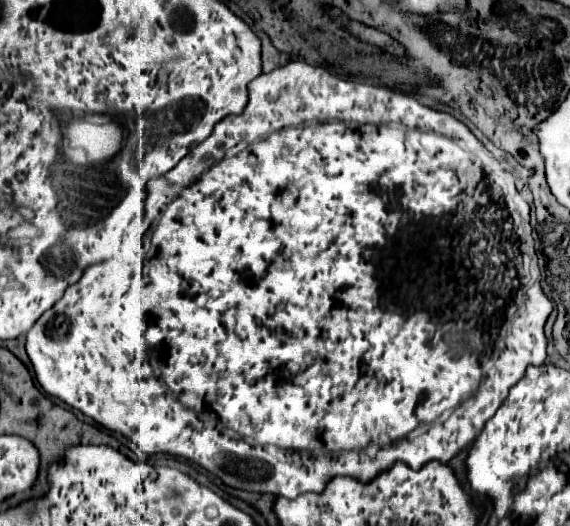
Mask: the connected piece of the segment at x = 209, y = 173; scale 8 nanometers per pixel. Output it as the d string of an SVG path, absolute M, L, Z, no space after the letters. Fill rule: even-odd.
M296 60L296 62L288 62L288 64L286 64L286 66L280 66L280 68L274 68L274 70L272 70L272 72L266 72L266 74L260 74L260 76L258 76L258 78L254 78L254 80L252 80L252 82L250 82L250 86L248 86L248 92L250 92L250 100L248 100L248 106L246 106L246 108L244 108L244 112L242 112L242 114L230 114L230 116L226 116L226 118L222 118L222 120L220 120L220 122L218 122L218 124L216 124L216 126L214 126L214 132L212 132L212 136L210 136L210 138L208 138L208 140L206 140L206 142L202 142L202 144L198 144L198 146L196 146L196 148L194 148L194 150L192 150L192 152L190 152L190 156L188 156L188 158L186 158L186 166L194 166L194 164L192 164L192 162L206 162L206 170L204 170L204 172L202 172L202 174L200 174L200 178L198 178L198 180L194 180L194 182L192 182L192 184L188 184L188 182L182 182L182 178L184 178L184 176L182 176L182 174L184 174L184 166L180 166L180 172L176 172L176 176L168 176L168 174L166 174L166 176L164 176L164 178L160 178L160 180L170 180L170 186L160 186L160 180L156 180L156 182L152 182L152 184L150 184L150 188L148 188L148 200L146 200L146 210L152 210L152 216L154 216L154 218L156 218L156 214L160 214L160 210L164 210L164 208L166 208L166 210L164 210L164 214L162 214L162 218L160 218L160 222L158 222L158 226L156 226L156 228L154 228L154 230L152 230L152 236L150 236L150 248L148 248L148 250L146 250L146 248L144 248L144 238L145 238L145 236L146 236L146 235L147 235L147 234L145 234L145 233L146 233L146 232L143 232L143 229L144 229L144 231L146 231L146 230L147 230L147 229L148 229L148 228L147 228L147 225L146 225L146 226L145 226L145 225L143 225L143 224L144 224L144 223L143 223L143 222L144 222L144 221L143 221L143 219L144 219L144 215L145 215L145 204L144 204L144 214L138 214L138 216L136 216L136 218L132 218L132 222L130 222L130 224L128 224L128 226L126 226L126 230L124 230L124 234L122 234L122 242L120 242L120 244L116 244L116 242L114 242L114 232L112 232L112 224L110 224L110 226L106 226L106 214L108 214L108 218L110 218L110 216L112 216L112 214L114 214L114 206L108 206L108 208L110 208L110 210L106 210L106 212L104 212L104 210L102 210L102 214L98 214L98 212L97 212L97 218L96 218L96 212L88 212L88 214L86 214L86 220L88 220L88 222L92 222L92 226L98 226L98 228L104 228L104 230L108 230L108 232L104 232L104 234L110 234L110 236L112 236L112 238L110 238L110 242L106 242L106 240L108 240L108 238L106 238L106 236L104 236L104 250L110 250L110 258L106 258L106 262L100 262L100 264L92 264L92 266L88 266L88 268L86 268L86 270L84 270L84 274L82 274L82 278L80 278L80 280L78 280L78 282L76 282L76 284L72 284L72 286L68 286L68 290L66 290L66 292L64 292L64 294L62 294L62 298L60 298L60 300L58 300L58 302L56 302L56 304L54 304L54 306L52 306L52 308L50 308L50 310L46 310L46 312L44 312L44 314L42 314L42 316L40 316L40 318L38 318L38 320L36 320L36 324L34 324L34 326L32 326L32 328L30 328L30 330L28 330L28 334L26 334L26 354L28 354L28 358L30 358L30 362L32 362L32 366L34 366L34 372L36 372L36 380L38 380L38 382L40 382L40 386L42 386L42 388L44 388L44 390L46 390L46 392L48 392L48 394L50 394L50 396L56 396L56 398L60 398L60 400L62 400L62 402L66 402L66 404L68 404L68 406L72 406L72 408L76 408L76 410L80 410L80 412L82 412L82 414L84 414L84 416L88 416L88 418L92 418L92 420L96 420L96 422L98 422L98 424L102 424L102 426L104 426L104 428L108 428L108 430L114 430L114 432L120 432L120 434L124 434L124 436L125 436L125 437L127 437L127 438L128 438L128 439L129 439L129 440L131 440L131 441L132 441L132 442L133 442L133 443L135 443L135 444L136 444L136 445L137 445L137 446L138 446L138 447L139 447L139 448L140 448L140 449L141 449L141 450L142 450L142 451L143 451L143 452L145 452L145 453L146 453L146 454L154 454L154 452L168 452L168 454L174 454L174 456L184 456L184 458L190 458L190 460L194 460L194 462L198 462L198 464L200 464L200 466L204 466L204 468L206 468L206 470L208 470L208 472L212 472L212 474L216 474L216 476L218 476L218 478L222 478L222 482L224 482L224 484L228 484L228 486L232 486L232 488L240 488L240 490L248 490L248 492L262 492L262 494L264 494L264 492L268 492L268 494L274 494L274 496L284 496L284 498L290 498L290 500L294 500L294 498L298 498L298 496L300 496L300 494L306 494L306 492L316 492L316 494L320 494L320 492L322 492L322 490L324 490L324 486L326 486L326 484L328 484L328 482L330 482L330 480L332 480L332 478L336 478L336 476L350 476L350 478L354 478L354 480L358 480L358 482L364 482L364 484L366 484L366 482L370 482L370 480L372 480L372 478L376 478L376 476L378 476L378 474L380 474L380 472L384 472L384 470L388 470L388 468L392 468L392 466L394 466L394 464L396 464L396 462L404 462L404 464L408 464L408 466L410 466L410 468L414 468L414 470L420 470L420 468L422 468L422 466L424 466L424 464L426 464L426 462L430 462L430 460L438 460L438 462L442 462L442 464L446 464L446 462L448 462L448 460L450 460L450 458L454 458L454 456L456 456L456 454L460 454L460 452L462 452L462 450L464 450L464 448L466 448L466 446L468 446L468 444L472 444L472 440L474 440L474 436L476 436L476 434L480 434L480 430L482 430L482 428L484 428L484 424L486 424L486 422L488 422L488 416L490 416L490 414L492 414L492 412L494 412L494 408L498 408L498 406L500 406L500 404L502 404L502 402L504 402L504 398L506 398L506 396L508 396L508 390L510 390L510 388L512 388L512 386L514 386L514 384L516 384L516 382L518 382L518 380L520 380L520 378L522 378L522 376L524 376L524 374L526 374L526 366L528 366L528 364L542 364L542 362L544 362L544 360L546 360L546 348L548 348L548 340L546 340L546 336L544 336L544 324L546 324L546 320L548 320L548 316L550 316L550 314L552 314L552 300L550 300L550 298L548 298L548 296L546 296L546 294L544 294L544 290L542 290L542 284L540 284L540 268L538 268L538 256L536 256L536 250L534 250L534 238L532 238L532 226L530 226L530 206L528 206L528 202L526 202L526 200L524 200L524 198L522 198L522 196L520 196L520 194L518 194L518 190L516 190L516 186L514 186L514 176L512 176L512 174L510 174L510 172L506 172L506 170L504 170L504 168L502 168L502 166L500 166L500 162L498 162L498 160L496 160L496 158L494 158L494 156L492 156L492 154L490 154L490 152L488 152L488 150L486 150L486 148L484 148L484 146L482 146L482 142L480 142L480 140L478 140L478 138L476 138L476 136L474 136L474 134L472 134L472 132L470 132L470 130L468 130L468 126L466 126L466 124L464 124L464 122L460 122L460 120L458 120L458 118L454 118L454 116L452 116L452 114L446 114L446 112L438 112L438 110L434 110L434 108L428 108L428 106L424 106L424 104L420 104L420 102L418 102L418 100L416 100L416 98L414 98L414 96L410 96L410 94L406 94L406 92L398 92L398 90L390 90L390 88L382 88L382 86L368 86L368 84L360 84L360 82L352 82L352 80L342 80L342 78L338 78L338 76L332 76L332 74L330 74L330 72L328 72L328 70L324 70L324 68L322 68L322 66L310 66L310 64L306 64L306 62L302 62L302 60ZM394 232L396 232L396 266L394 266L394 248L392 248L392 244L394 244ZM490 348L492 348L492 356L491 356L491 357L490 357L490 358L489 358L489 359L488 359L488 360L490 360L490 361L491 361L491 363L492 363L492 365L493 365L493 366L492 366L492 368L490 368L490 370L487 370L487 366L485 366L485 360L484 360L484 359L483 359L483 361L482 361L482 354L484 354L484 356L486 356L486 352L490 352ZM482 376L484 376L484 377L485 377L485 378L484 378L484 379L485 379L485 380L484 380L484 382L485 382L485 389L484 389L484 390L483 390L483 391L478 391L478 388L480 388L480 382L482 382Z

